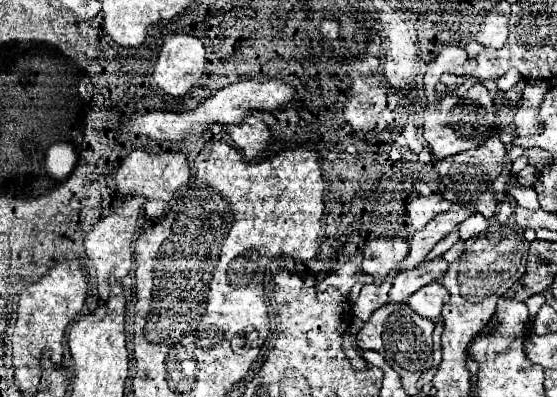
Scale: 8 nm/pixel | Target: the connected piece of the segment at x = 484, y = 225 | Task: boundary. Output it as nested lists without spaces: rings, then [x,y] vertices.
[[[477,212],[467,218],[460,224],[459,238],[463,241],[484,232],[489,226],[489,220],[487,220],[481,213]]]

